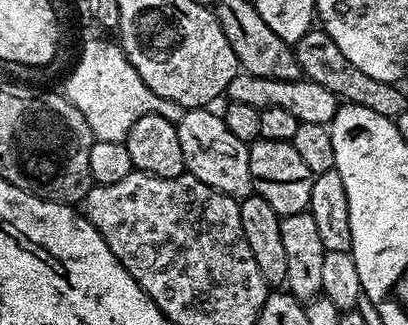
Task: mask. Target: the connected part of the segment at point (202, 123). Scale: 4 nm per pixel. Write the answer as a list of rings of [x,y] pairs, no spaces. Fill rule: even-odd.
[[[190,108],[177,122],[184,164],[187,171],[196,176],[196,180],[208,184],[229,198],[241,200],[252,192],[252,172],[248,168],[250,147],[247,143],[236,140],[232,132],[228,132],[221,113],[213,114],[212,111],[210,108]]]

